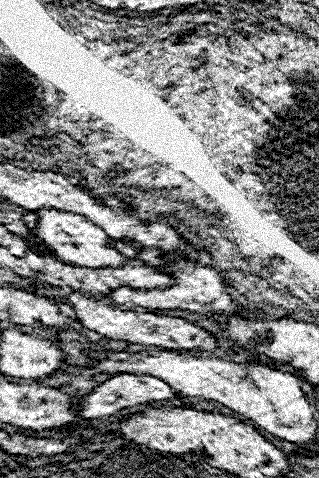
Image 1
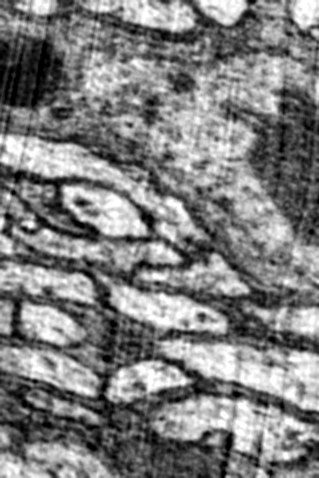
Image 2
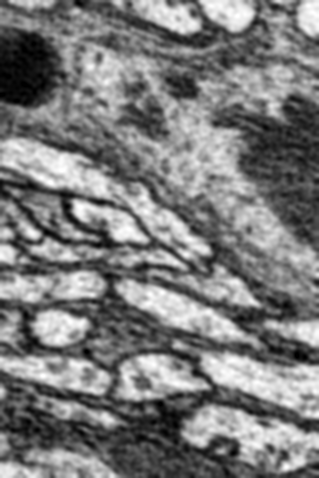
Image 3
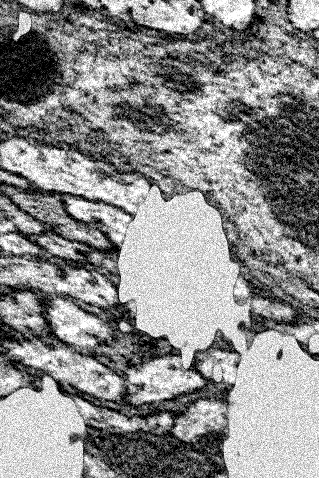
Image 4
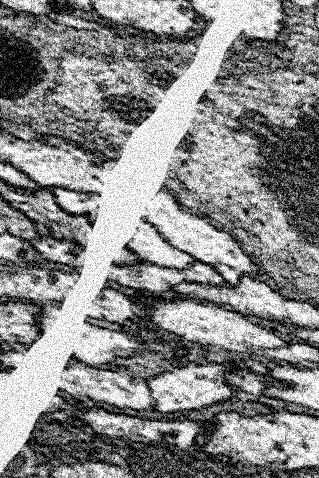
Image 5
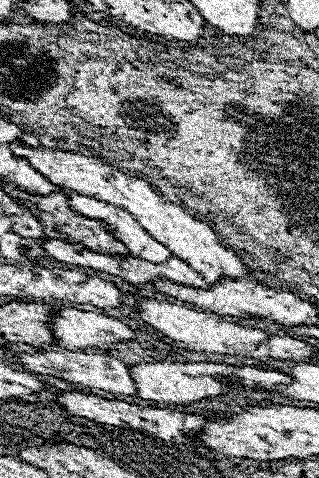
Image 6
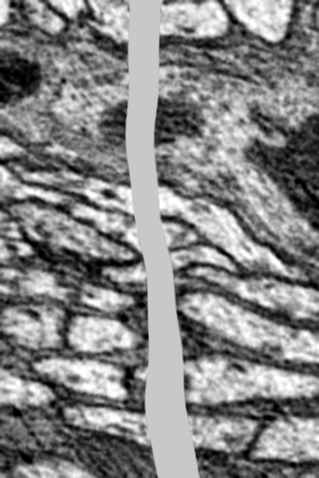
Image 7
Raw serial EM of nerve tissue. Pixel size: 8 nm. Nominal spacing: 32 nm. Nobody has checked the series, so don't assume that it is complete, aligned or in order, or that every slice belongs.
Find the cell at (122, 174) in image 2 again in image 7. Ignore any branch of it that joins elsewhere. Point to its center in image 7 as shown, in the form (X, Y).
(218, 225)

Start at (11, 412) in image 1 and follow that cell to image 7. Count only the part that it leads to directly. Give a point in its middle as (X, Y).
(98, 378)

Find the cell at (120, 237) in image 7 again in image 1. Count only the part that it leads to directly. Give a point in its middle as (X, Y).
(68, 237)

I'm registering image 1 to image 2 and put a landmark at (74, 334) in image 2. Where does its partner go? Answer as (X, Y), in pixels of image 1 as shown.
(59, 361)

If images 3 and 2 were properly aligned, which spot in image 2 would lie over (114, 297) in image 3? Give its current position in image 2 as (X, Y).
(116, 309)

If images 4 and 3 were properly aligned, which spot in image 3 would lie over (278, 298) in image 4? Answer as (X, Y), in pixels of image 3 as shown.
(281, 293)

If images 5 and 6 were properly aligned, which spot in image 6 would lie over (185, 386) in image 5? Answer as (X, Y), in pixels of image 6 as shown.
(164, 378)

